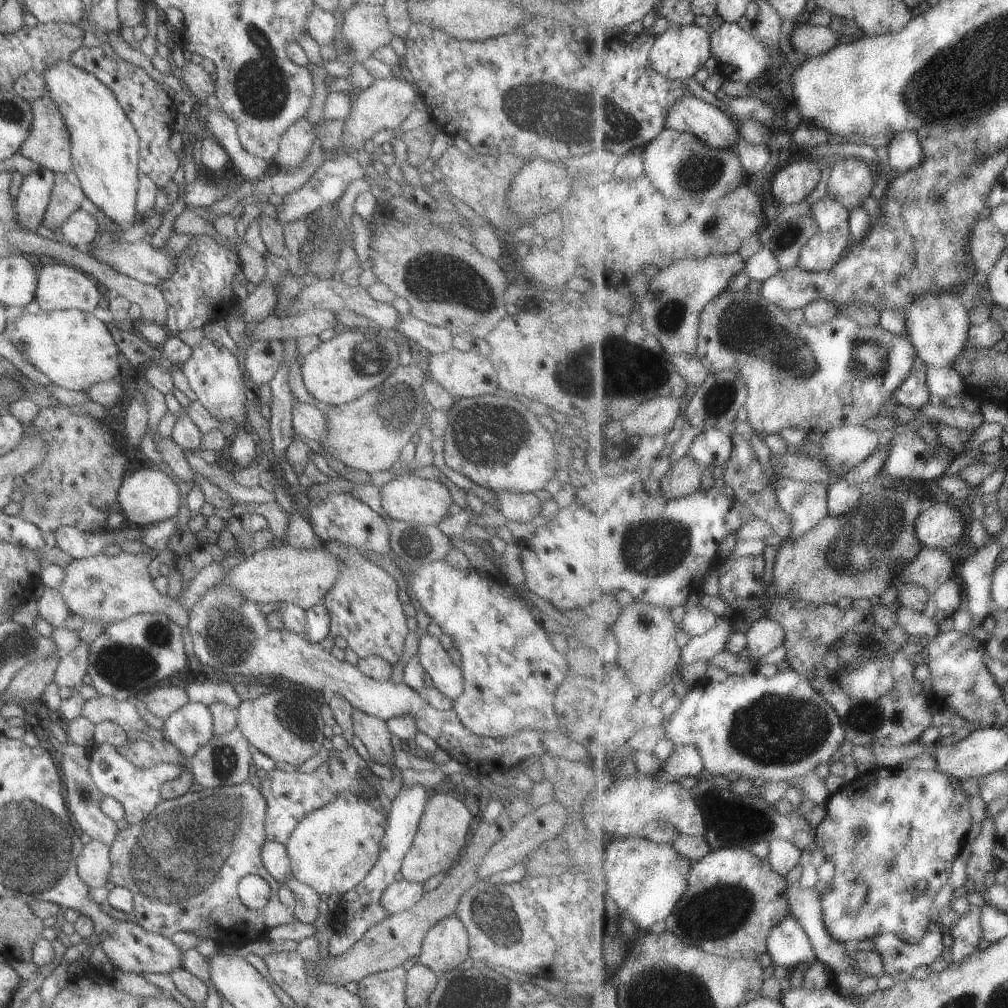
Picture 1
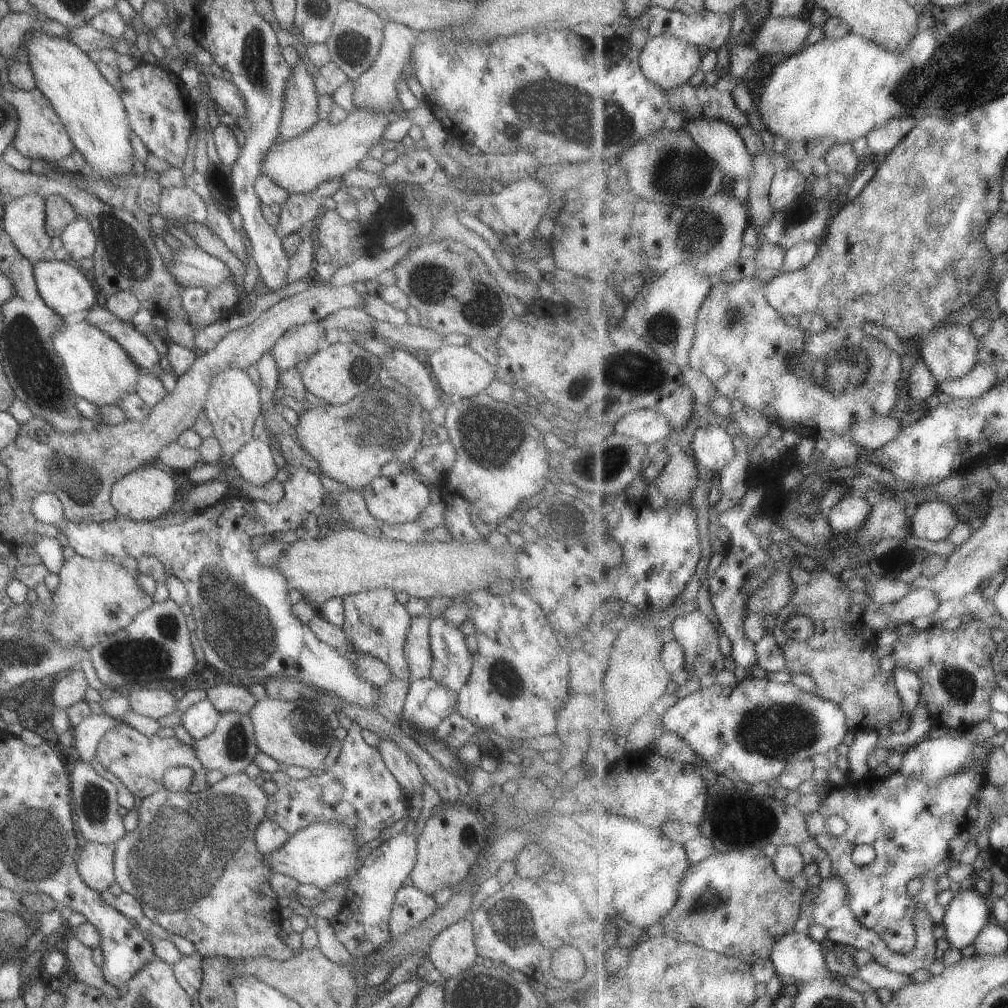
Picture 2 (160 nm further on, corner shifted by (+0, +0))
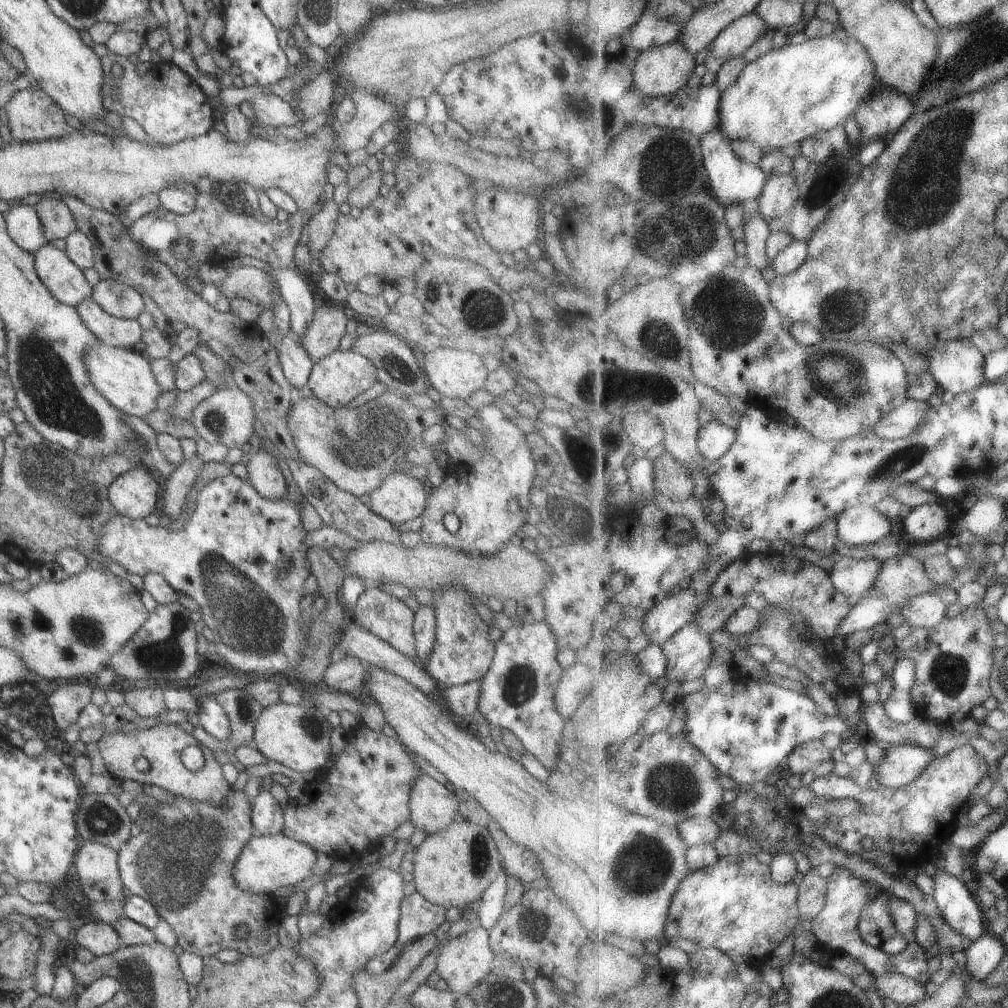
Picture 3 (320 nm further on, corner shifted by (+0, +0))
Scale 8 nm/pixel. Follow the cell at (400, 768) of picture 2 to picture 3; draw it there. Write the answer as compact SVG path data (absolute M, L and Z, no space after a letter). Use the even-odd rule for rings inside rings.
M420 772L412 782L408 796L407 820L427 835L453 823L459 803L451 790Z

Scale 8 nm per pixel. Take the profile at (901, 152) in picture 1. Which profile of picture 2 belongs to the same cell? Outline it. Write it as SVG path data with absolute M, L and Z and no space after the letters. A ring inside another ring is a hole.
M900 116L874 128L867 136L867 145L875 154L889 154L917 124L913 116Z

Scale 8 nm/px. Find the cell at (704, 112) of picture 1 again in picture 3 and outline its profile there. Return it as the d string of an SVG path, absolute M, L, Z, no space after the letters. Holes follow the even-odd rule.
M717 129L706 133L701 137L703 147L703 162L707 167L708 184L711 194L725 206L733 204L747 204L751 200L761 198L766 188L768 174L759 166L741 160L733 150L730 138Z

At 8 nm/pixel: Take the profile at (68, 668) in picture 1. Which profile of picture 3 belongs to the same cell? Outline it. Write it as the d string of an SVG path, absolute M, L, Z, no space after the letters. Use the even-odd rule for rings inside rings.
M66 682L48 696L50 713L56 727L63 732L75 725L80 710L89 703L92 689L77 682Z

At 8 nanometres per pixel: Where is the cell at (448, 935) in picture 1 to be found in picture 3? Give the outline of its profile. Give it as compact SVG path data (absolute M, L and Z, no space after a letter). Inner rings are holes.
M474 925L474 928L445 943L441 948L439 956L436 959L434 971L446 982L451 992L461 994L469 993L474 986L491 973L492 966L496 960L491 952L488 943L488 934L486 929Z

